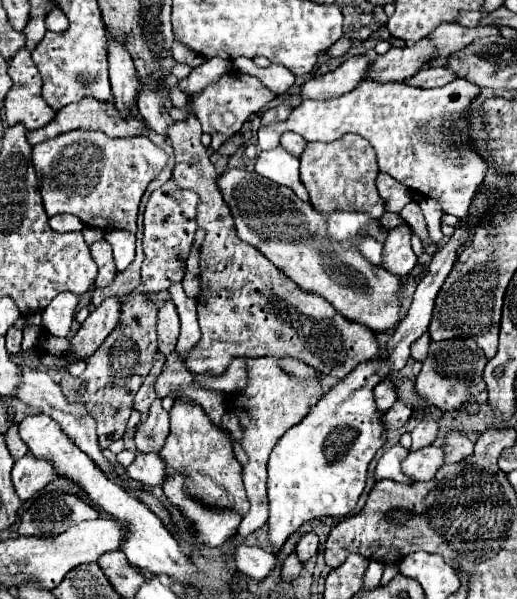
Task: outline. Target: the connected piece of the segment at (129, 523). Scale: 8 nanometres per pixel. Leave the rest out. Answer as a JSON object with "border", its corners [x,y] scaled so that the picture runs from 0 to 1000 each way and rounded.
{"border":[[[89,693],[50,696],[39,706],[39,730],[66,763],[97,770],[104,776],[112,796],[143,803],[190,850],[197,850],[201,856],[244,876],[244,896],[236,900],[232,920],[244,923],[251,943],[290,950],[302,960],[309,957],[329,960],[348,973],[364,973],[379,960],[379,947],[364,930],[352,927],[344,903],[333,896],[321,876],[313,876],[313,870],[271,833],[255,830],[236,810],[228,810],[205,790],[197,790],[197,783],[190,783],[190,776],[182,776],[182,770],[174,770],[174,763],[166,763],[166,756],[159,756],[147,746],[147,740],[120,720],[120,713],[101,696]]]}

